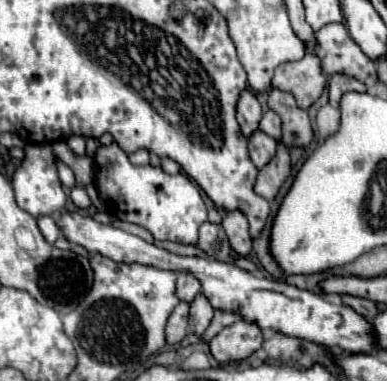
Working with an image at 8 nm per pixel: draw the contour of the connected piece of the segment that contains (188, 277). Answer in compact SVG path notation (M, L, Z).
M180 270L178 272L178 282L176 282L176 294L180 296L180 300L184 302L192 302L194 296L200 292L200 282L194 274Z

